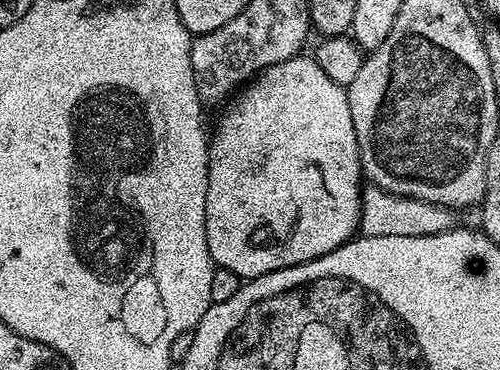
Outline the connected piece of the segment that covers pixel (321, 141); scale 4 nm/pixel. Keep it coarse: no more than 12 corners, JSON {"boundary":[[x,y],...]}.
{"boundary":[[298,56],[211,134],[207,248],[242,280],[361,224],[346,87]]}

